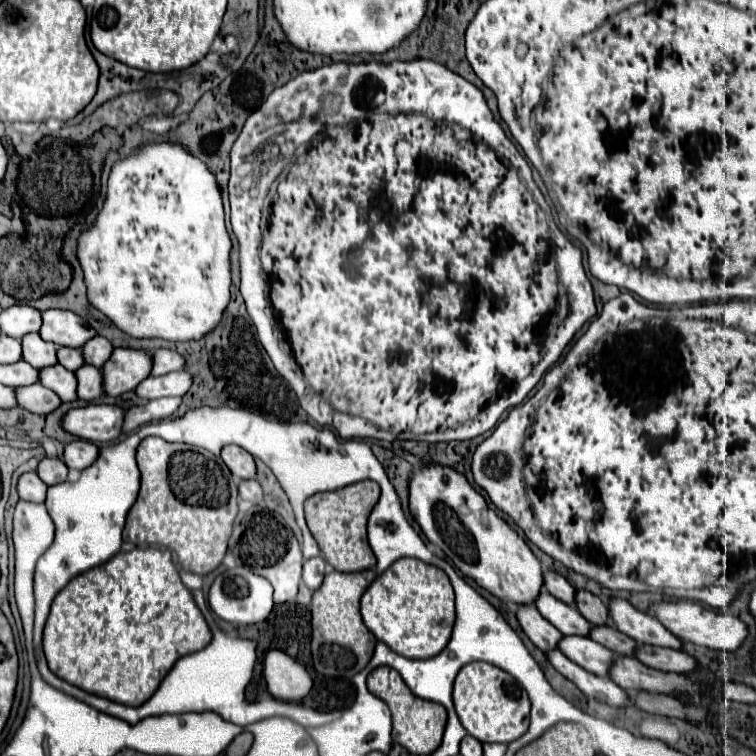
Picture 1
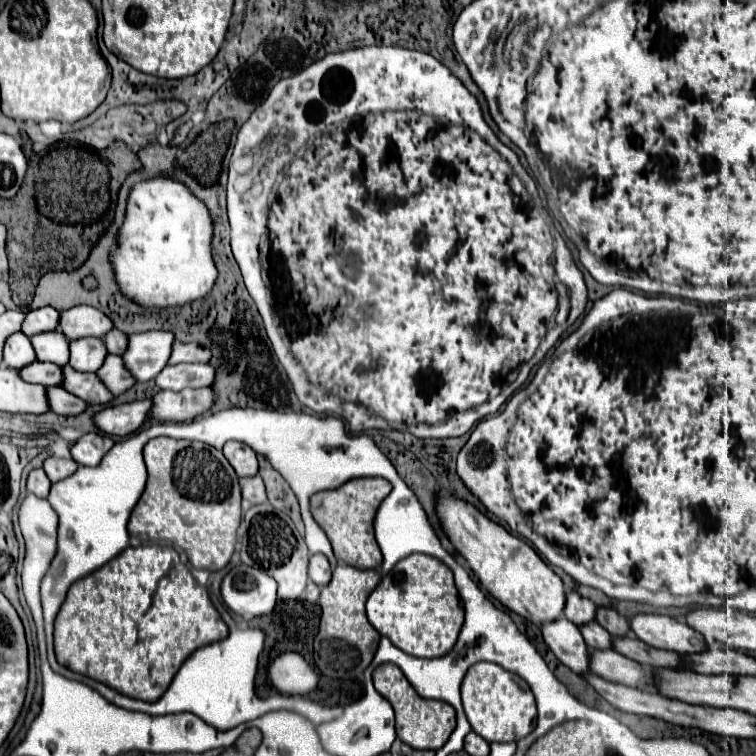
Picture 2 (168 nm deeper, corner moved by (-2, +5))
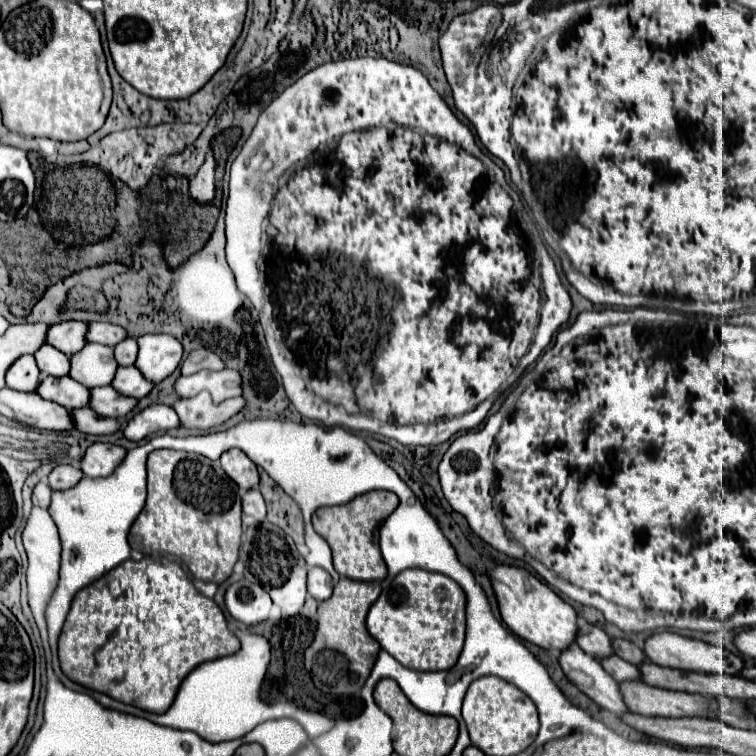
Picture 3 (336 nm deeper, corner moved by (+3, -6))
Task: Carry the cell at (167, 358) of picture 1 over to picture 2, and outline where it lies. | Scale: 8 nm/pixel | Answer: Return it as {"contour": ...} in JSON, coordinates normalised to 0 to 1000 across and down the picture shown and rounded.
{"contour":[[[233,451],[230,454],[230,464],[228,464],[228,472],[225,472],[225,483],[233,483],[233,480],[275,480],[280,472],[280,467],[275,467],[275,462],[270,462],[267,456],[262,454],[238,454]]]}

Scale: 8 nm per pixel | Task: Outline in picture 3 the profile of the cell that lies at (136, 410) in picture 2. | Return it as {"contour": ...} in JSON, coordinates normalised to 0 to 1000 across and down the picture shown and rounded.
{"contour":[[[194,537],[189,545],[179,548],[163,574],[168,582],[173,585],[184,585],[205,571],[221,571],[226,566],[234,566],[237,563],[237,553],[231,548],[231,542],[226,537]]]}

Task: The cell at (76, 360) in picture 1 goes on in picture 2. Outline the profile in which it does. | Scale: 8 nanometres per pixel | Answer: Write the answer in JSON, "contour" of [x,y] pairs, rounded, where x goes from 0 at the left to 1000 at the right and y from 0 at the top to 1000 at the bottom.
{"contour":[[[111,446],[93,454],[93,485],[101,491],[127,493],[138,483],[140,470],[143,462],[138,462],[138,448],[132,446]]]}

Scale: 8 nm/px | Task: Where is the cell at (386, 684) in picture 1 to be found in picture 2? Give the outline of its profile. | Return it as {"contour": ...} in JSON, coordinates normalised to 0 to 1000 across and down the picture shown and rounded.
{"contour":[[[519,877],[497,882],[497,888],[495,888],[495,909],[521,935],[524,970],[526,970],[526,978],[532,978],[537,985],[545,985],[550,991],[574,991],[577,993],[593,980],[595,970],[603,962],[603,940],[598,938],[598,933],[585,930],[585,927],[574,927],[574,925],[558,925],[545,911],[545,906],[534,896],[534,890]]]}

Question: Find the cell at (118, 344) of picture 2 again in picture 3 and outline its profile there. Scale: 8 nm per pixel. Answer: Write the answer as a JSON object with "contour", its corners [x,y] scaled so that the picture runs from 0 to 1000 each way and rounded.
{"contour":[[[165,447],[152,458],[152,476],[157,484],[173,484],[179,481],[181,471],[181,452],[179,447]]]}

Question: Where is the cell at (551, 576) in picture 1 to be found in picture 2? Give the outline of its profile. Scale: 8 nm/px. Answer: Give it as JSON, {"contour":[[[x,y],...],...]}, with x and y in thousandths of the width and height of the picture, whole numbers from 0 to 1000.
{"contour":[[[754,782],[751,784],[751,795],[749,795],[749,806],[746,806],[746,813],[765,829],[780,824],[788,819],[788,800],[775,792],[775,790],[767,790],[762,782]]]}

